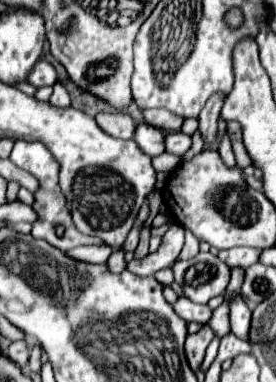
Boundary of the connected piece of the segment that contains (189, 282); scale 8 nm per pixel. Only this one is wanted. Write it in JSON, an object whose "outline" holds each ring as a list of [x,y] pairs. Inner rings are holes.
{"outline":[[[198,253],[194,259],[176,261],[172,271],[184,297],[202,305],[222,295],[230,283],[230,267],[212,253]]]}

